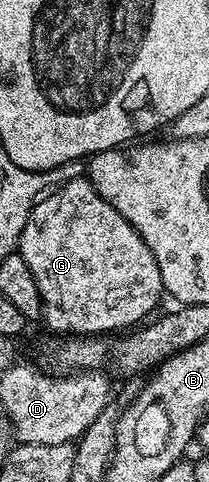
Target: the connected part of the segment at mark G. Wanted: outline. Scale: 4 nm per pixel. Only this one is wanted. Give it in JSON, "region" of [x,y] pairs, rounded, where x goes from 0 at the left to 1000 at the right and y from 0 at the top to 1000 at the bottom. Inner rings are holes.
{"region":[[[411,369],[282,382],[167,421],[77,521],[115,535],[134,560],[153,560],[153,577],[191,602],[196,670],[220,670],[297,701],[545,693],[675,674],[785,614],[766,556],[746,552],[746,535],[727,535],[727,519],[689,510],[641,471],[459,402]]]}

